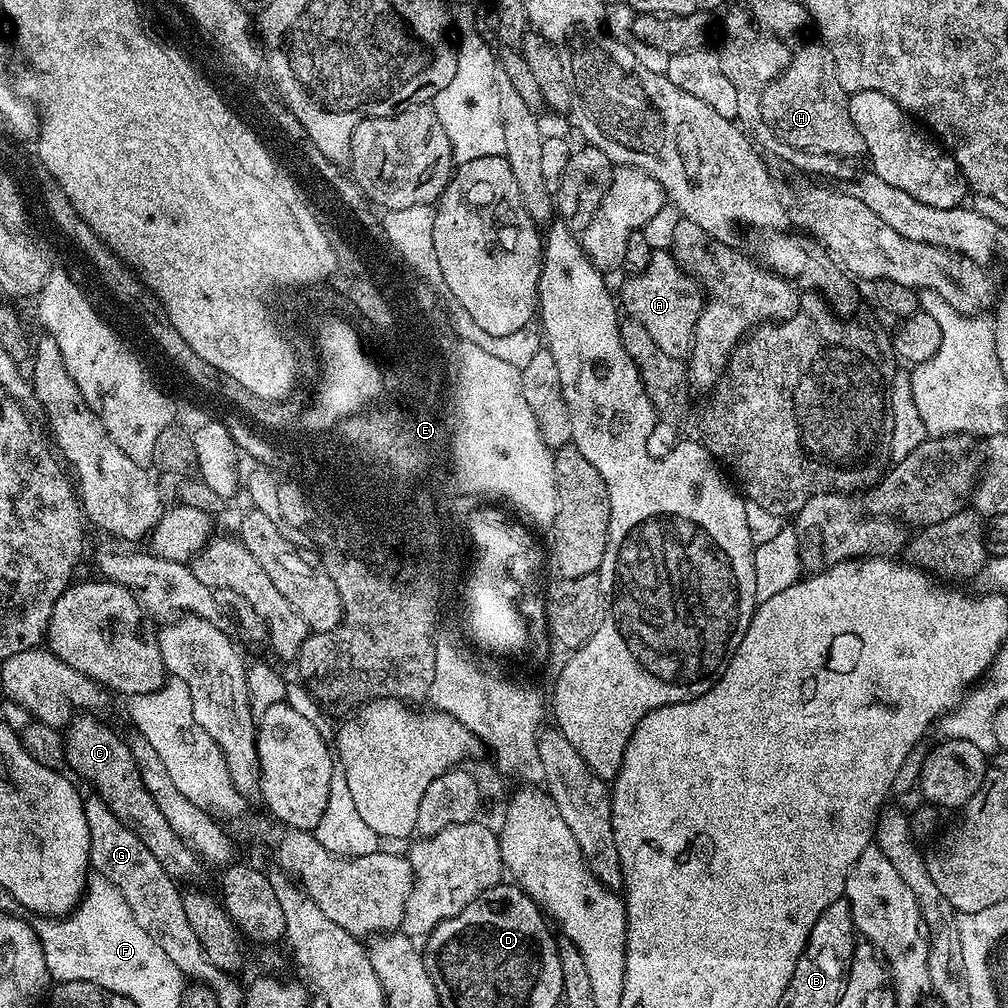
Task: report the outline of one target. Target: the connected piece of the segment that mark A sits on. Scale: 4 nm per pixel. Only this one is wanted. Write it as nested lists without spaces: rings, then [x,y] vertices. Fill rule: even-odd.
[[[668,250],[653,251],[650,266],[629,275],[627,279],[620,292],[618,288],[618,300],[627,319],[640,323],[666,354],[677,358],[687,357],[692,350],[692,339],[700,311],[706,303],[699,283],[680,267],[676,257]]]

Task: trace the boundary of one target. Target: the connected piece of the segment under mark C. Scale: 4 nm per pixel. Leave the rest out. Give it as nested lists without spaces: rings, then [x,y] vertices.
[[[77,715],[67,725],[67,767],[72,767],[82,779],[92,783],[91,791],[102,802],[106,802],[112,813],[123,824],[130,826],[130,830],[134,830],[134,834],[138,834],[142,842],[146,842],[146,850],[150,850],[150,854],[154,854],[154,858],[162,862],[162,870],[166,870],[166,874],[170,874],[177,882],[194,879],[202,869],[202,861],[195,850],[184,844],[178,834],[174,834],[170,822],[166,822],[162,810],[158,810],[158,802],[154,802],[150,790],[146,788],[140,767],[136,765],[131,743],[127,739],[124,741],[110,725],[103,724],[92,716],[95,715]]]

